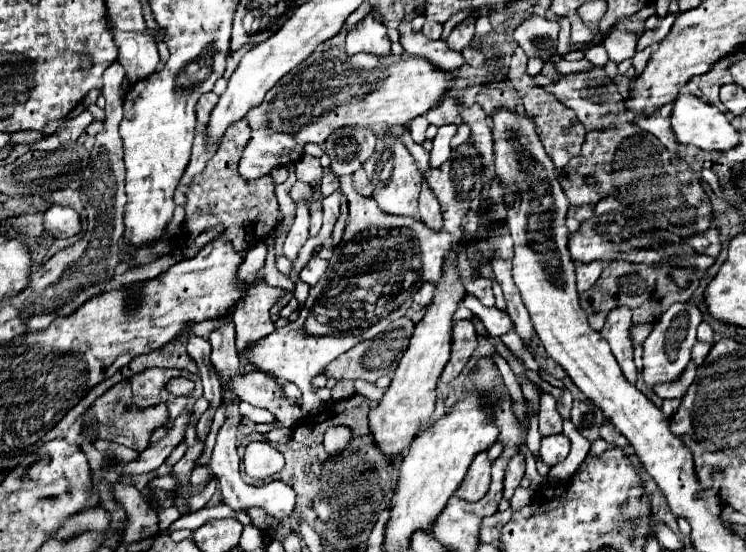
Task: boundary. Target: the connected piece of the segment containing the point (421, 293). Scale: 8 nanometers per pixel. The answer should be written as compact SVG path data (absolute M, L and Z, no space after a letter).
M434 283L422 285L422 289L418 289L418 293L414 295L412 309L414 309L414 311L422 311L424 307L428 307L430 301L432 301L432 293L434 293Z

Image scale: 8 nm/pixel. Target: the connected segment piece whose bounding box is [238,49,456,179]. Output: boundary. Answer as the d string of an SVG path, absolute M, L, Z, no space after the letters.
M342 49L334 51L316 51L312 53L294 73L286 75L264 99L262 105L250 109L246 115L248 125L252 129L252 137L248 145L244 147L242 159L240 159L240 173L246 179L258 179L270 169L280 167L280 165L292 165L300 161L304 155L304 145L308 143L318 143L322 145L326 137L342 127L370 127L370 125L406 125L414 117L424 115L426 111L434 109L444 95L454 87L454 75L438 69L430 61L422 57L412 57L412 55L386 55L386 57L376 57L372 53L358 53L354 57L346 55Z

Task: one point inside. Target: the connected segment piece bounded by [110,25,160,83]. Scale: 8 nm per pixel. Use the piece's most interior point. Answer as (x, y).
(137, 52)

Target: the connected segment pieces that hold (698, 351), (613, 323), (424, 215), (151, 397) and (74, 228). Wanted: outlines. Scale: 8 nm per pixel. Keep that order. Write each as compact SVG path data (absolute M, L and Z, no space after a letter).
M696 341L696 345L692 347L692 361L694 361L696 365L702 365L702 361L706 359L706 355L708 355L708 351L710 351L710 347L712 347L712 343Z
M618 307L618 309L614 309L614 313L610 313L610 317L606 319L606 325L604 325L604 329L602 329L602 337L610 343L612 353L614 353L614 357L616 357L616 361L620 363L624 377L626 377L630 383L636 383L638 371L636 371L636 365L634 365L634 357L632 357L634 345L632 345L632 341L630 341L630 327L632 327L630 309Z
M426 181L422 183L422 191L420 191L420 205L418 205L418 215L422 221L426 221L426 225L430 225L430 229L442 229L442 211L440 211L440 203L434 197L432 189L426 185Z
M146 369L130 379L134 403L136 405L158 405L158 403L170 403L178 401L176 395L166 391L166 385L170 379L180 377L182 371L176 369Z
M54 205L44 213L44 227L56 237L72 237L82 231L80 213L70 207Z

